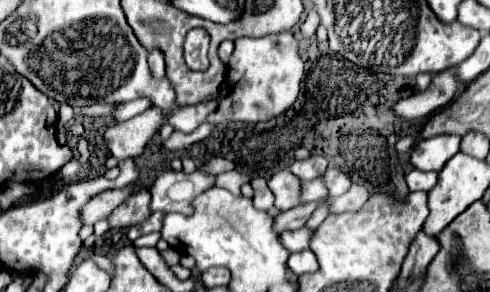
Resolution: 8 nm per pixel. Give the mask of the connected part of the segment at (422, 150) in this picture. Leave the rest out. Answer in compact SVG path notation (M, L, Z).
M433 136L419 140L411 150L411 164L419 170L441 170L449 158L459 152L461 136Z

